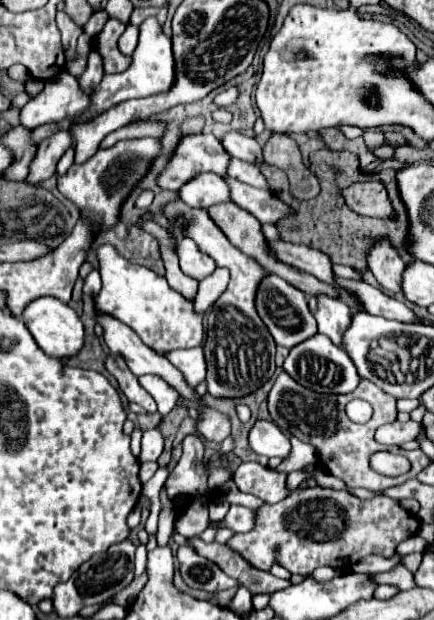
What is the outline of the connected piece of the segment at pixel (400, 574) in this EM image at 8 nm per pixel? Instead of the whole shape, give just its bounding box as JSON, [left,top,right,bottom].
[370,565,416,589]

